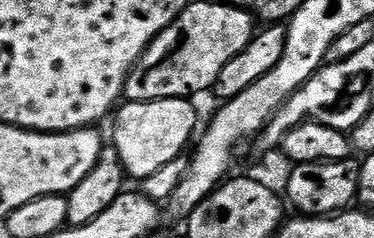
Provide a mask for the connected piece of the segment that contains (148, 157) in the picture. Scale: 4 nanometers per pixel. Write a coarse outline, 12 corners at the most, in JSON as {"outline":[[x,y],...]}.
{"outline":[[189,98],[125,102],[111,147],[137,182],[198,131]]}

